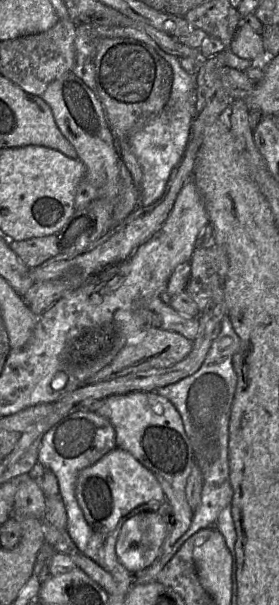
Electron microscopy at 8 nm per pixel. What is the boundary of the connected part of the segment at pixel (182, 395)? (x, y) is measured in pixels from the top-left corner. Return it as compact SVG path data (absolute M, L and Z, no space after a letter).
M226 315L221 321L220 332L213 340L210 350L199 369L173 384L155 390L157 394L167 398L181 415L185 432L192 445L195 465L200 469L203 476L203 488L200 504L194 511L188 530L167 553L161 555L149 567L140 571L137 584L155 581L157 574L180 546L202 528L214 525L215 529L223 535L231 557L235 553L236 532L230 509L233 489L230 480L226 480L225 461L227 428L229 430L231 406L237 384L237 375L233 368L232 359L239 346L240 339L229 316Z

